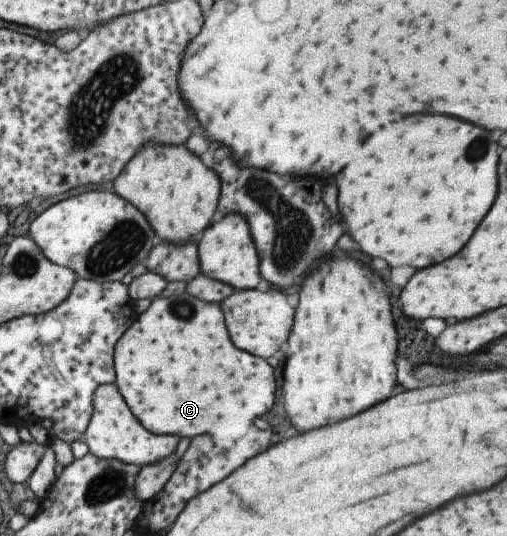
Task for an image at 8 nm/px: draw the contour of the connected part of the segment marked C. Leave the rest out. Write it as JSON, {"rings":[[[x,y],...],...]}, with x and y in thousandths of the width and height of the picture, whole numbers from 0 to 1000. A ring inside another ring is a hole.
{"rings":[[[351,537],[335,554],[300,560],[300,571],[268,590],[264,603],[237,627],[223,655],[225,720],[260,776],[300,810],[347,810],[379,817],[406,810],[414,791],[434,780],[434,743],[477,754],[489,776],[517,776],[540,746],[540,694],[525,672],[458,649],[432,567],[402,567]]]}

